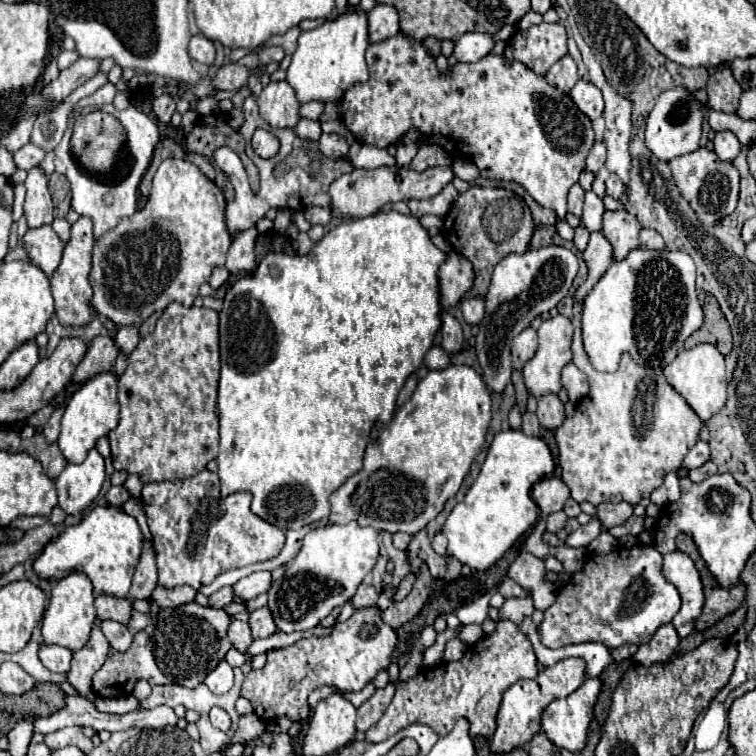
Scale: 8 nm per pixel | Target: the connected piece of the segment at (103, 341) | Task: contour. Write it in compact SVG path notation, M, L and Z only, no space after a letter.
M109 335L95 337L89 343L89 349L87 349L85 359L75 369L75 375L71 379L69 391L77 389L77 385L81 385L81 381L87 381L89 377L93 377L93 373L103 373L105 369L111 371L117 353L119 353L119 349L117 349L113 337L109 337Z

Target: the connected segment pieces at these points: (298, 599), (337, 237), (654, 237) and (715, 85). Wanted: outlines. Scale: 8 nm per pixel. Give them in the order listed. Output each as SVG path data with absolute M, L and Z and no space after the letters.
M355 521L347 525L319 525L303 539L299 555L289 563L285 575L273 581L269 589L269 603L273 621L279 631L307 631L313 629L333 607L349 601L363 577L373 569L379 557L379 531L373 527L359 527Z
M389 211L389 213L379 213L379 215L371 215L371 217L363 217L363 219L351 219L351 221L345 221L341 225L337 225L335 229L331 229L321 241L315 243L315 247L311 249L306 255L285 255L285 253L267 253L261 263L257 265L257 271L253 275L245 275L241 277L225 295L223 299L223 311L219 313L219 343L221 343L221 379L219 379L219 397L217 397L217 409L219 409L219 457L217 457L217 465L219 465L219 479L221 479L221 495L227 497L229 493L237 493L237 491L249 491L253 495L253 501L251 501L251 511L265 519L267 523L287 531L287 529L301 529L305 525L311 525L315 521L321 521L325 517L329 517L331 513L331 507L329 507L329 495L339 489L349 477L353 477L361 467L363 467L363 453L365 453L365 447L369 443L369 433L371 433L371 427L375 423L383 423L385 421L391 421L393 417L393 411L395 411L395 401L397 401L397 395L405 383L405 379L423 363L423 357L425 353L431 349L433 345L433 337L435 337L435 331L441 327L441 319L437 317L437 313L441 311L441 305L439 305L439 289L437 289L437 269L439 265L445 261L445 253L439 251L431 239L429 239L429 233L419 225L419 219L417 217L411 217L411 215L401 215L397 211Z
M641 229L641 247L643 249L663 249L663 237L653 229Z
M723 67L715 73L711 73L711 77L707 81L707 95L709 95L711 109L723 111L723 113L735 113L741 93L743 93L743 89L735 81L729 67Z

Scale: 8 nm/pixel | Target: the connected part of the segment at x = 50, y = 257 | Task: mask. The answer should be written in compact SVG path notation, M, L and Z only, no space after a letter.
M45 225L41 229L29 229L23 237L23 243L31 261L39 265L47 277L53 277L65 249L63 239L53 231L53 227Z

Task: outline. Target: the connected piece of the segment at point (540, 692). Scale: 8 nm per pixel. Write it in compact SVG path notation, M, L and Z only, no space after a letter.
M563 659L563 661L555 663L553 667L543 669L535 679L517 681L515 685L511 685L503 693L503 701L499 705L497 731L495 731L491 747L489 747L491 753L507 753L507 751L513 751L513 749L529 743L533 739L533 735L537 735L541 731L539 721L541 721L543 709L557 697L571 695L575 689L581 687L583 681L585 681L585 663L581 659Z

